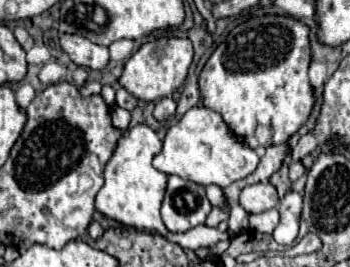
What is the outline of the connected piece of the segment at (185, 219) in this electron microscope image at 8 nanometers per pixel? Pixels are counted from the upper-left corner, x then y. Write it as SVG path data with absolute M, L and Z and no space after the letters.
M169 176L167 194L161 206L161 218L169 232L187 232L205 222L211 204L205 188L179 176Z

